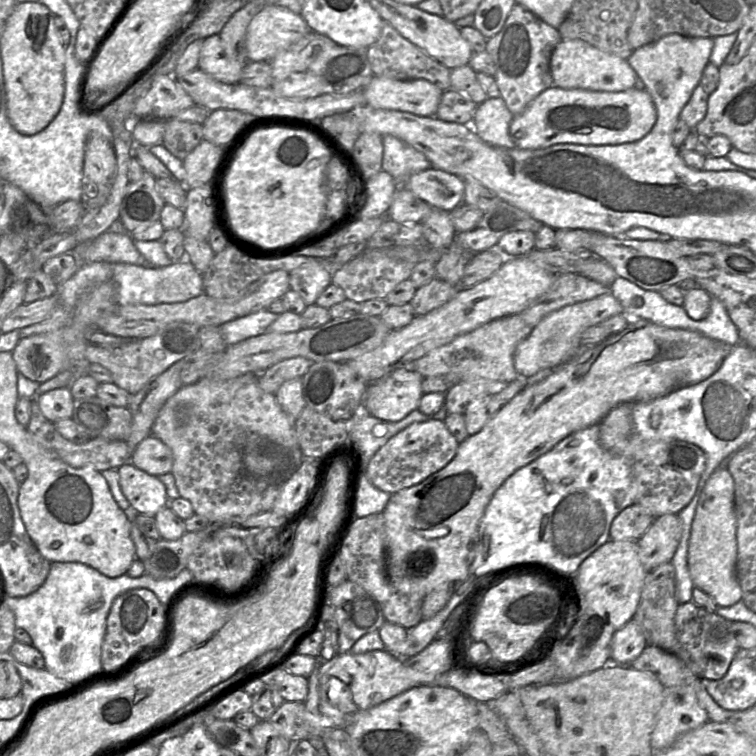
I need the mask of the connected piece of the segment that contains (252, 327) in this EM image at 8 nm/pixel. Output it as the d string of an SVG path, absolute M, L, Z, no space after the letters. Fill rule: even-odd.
M262 309L228 321L219 326L219 330L226 344L233 345L266 332L279 315Z

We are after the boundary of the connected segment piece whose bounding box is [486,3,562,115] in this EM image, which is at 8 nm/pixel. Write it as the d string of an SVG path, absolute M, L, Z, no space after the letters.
M517 3L500 32L487 40L486 50L496 66L494 77L500 96L513 115L521 114L540 93L554 86L550 60L554 49L561 41L556 28Z

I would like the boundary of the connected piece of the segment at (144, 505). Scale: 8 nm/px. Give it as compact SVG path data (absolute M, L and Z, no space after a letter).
M127 462L118 469L121 490L132 507L132 512L154 516L169 505L165 485L152 476Z

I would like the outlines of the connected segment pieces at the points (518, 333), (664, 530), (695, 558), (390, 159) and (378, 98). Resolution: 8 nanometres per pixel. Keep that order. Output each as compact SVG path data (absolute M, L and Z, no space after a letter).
M520 314L498 318L456 337L450 343L430 351L409 364L403 365L408 365L407 369L420 373L424 378L454 374L458 376L460 382L485 378L509 384L519 377L514 366L515 349L530 334L531 330L532 328Z
M678 514L655 517L653 523L637 540L640 560L647 572L671 562L682 535Z
M720 467L707 480L692 522L688 569L695 587L710 595L718 607L742 600L744 592L736 577L737 539L734 480L726 467Z
M382 135L382 170L389 173L398 187L413 174L432 167L426 156L395 136Z
M373 76L362 88L365 105L373 109L399 110L417 116L435 116L442 94L438 86L425 80L395 80Z

